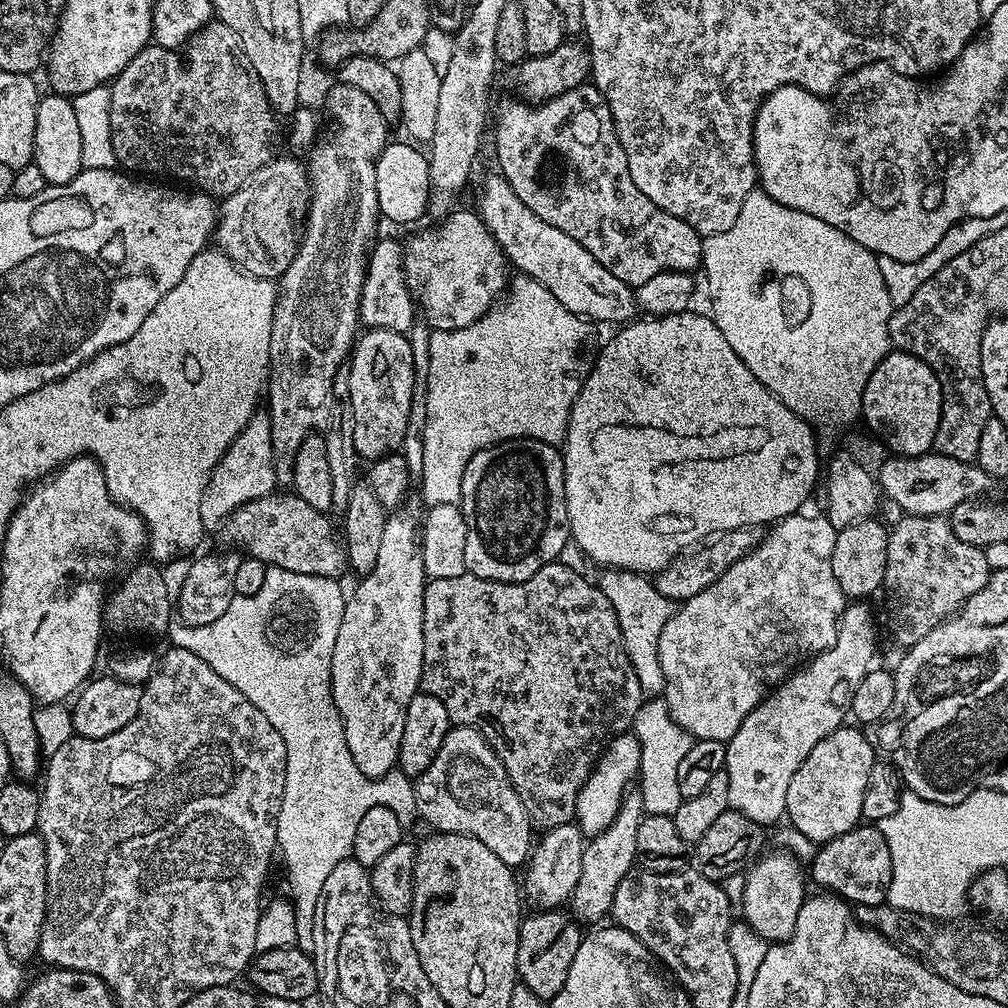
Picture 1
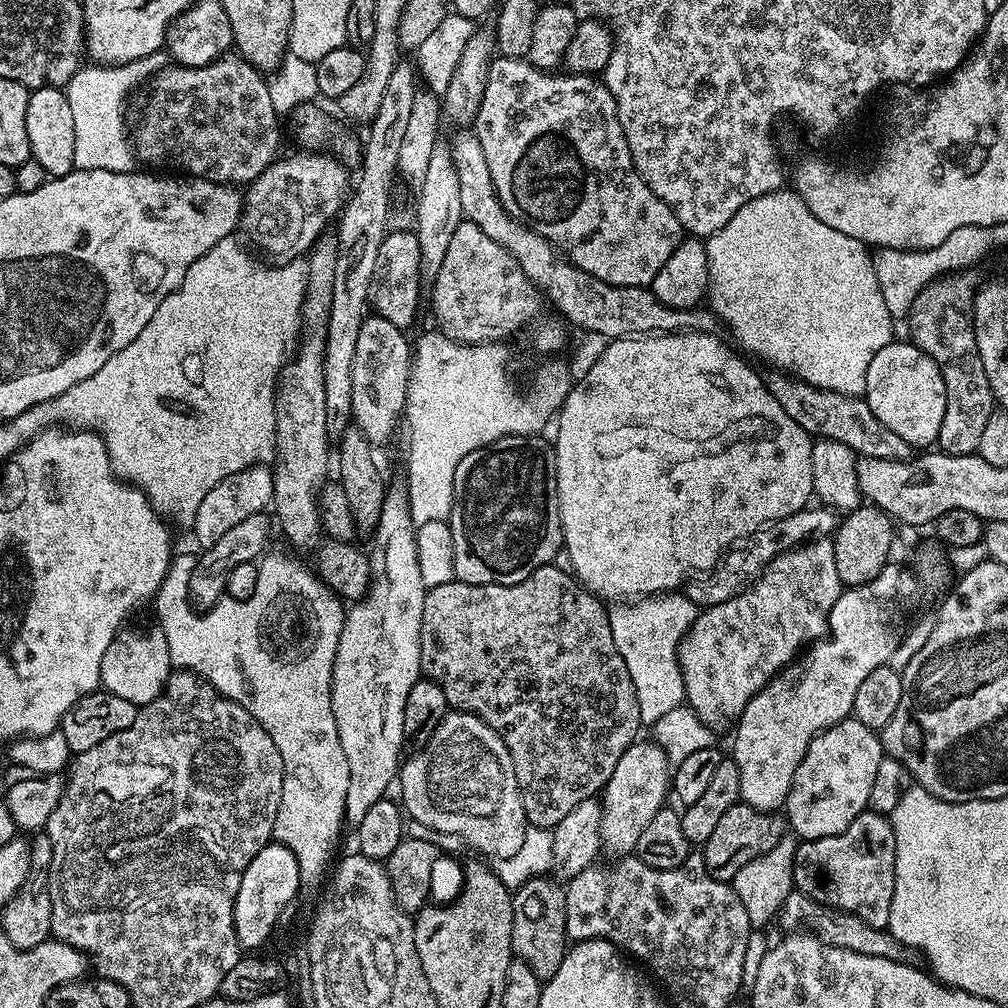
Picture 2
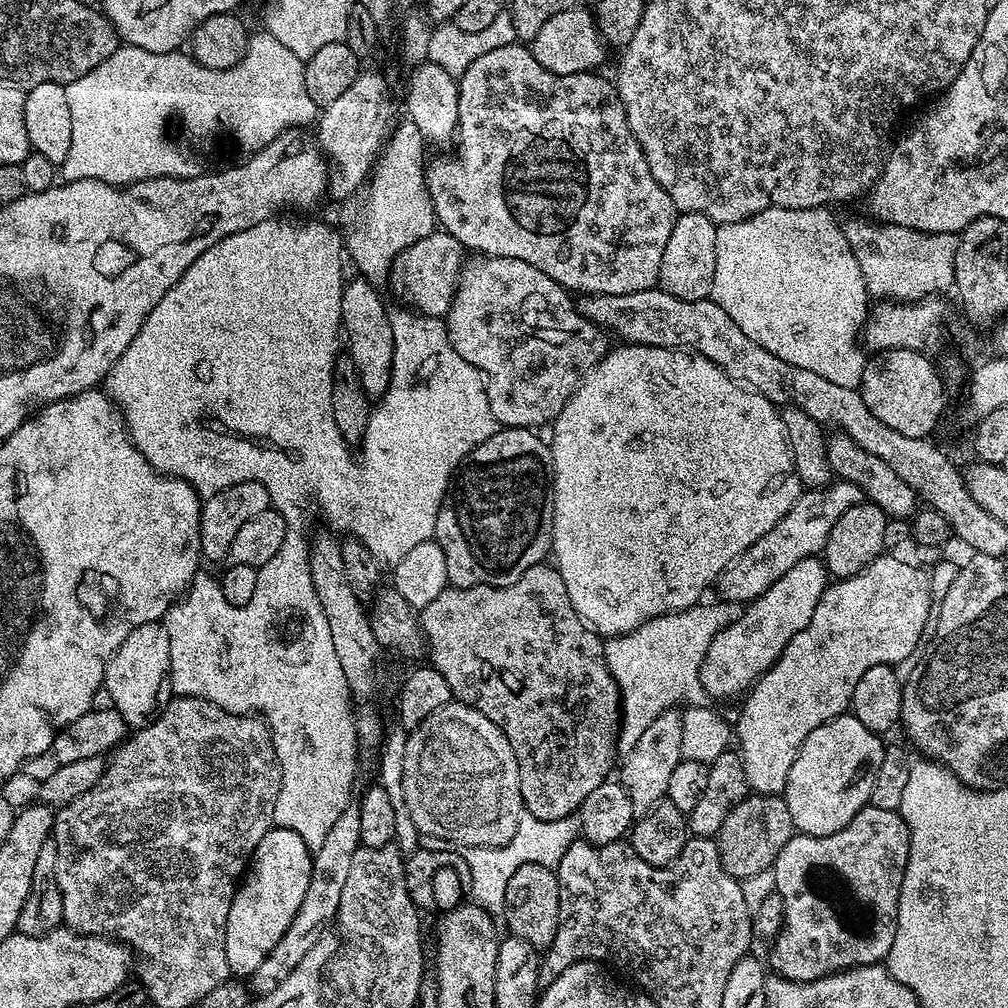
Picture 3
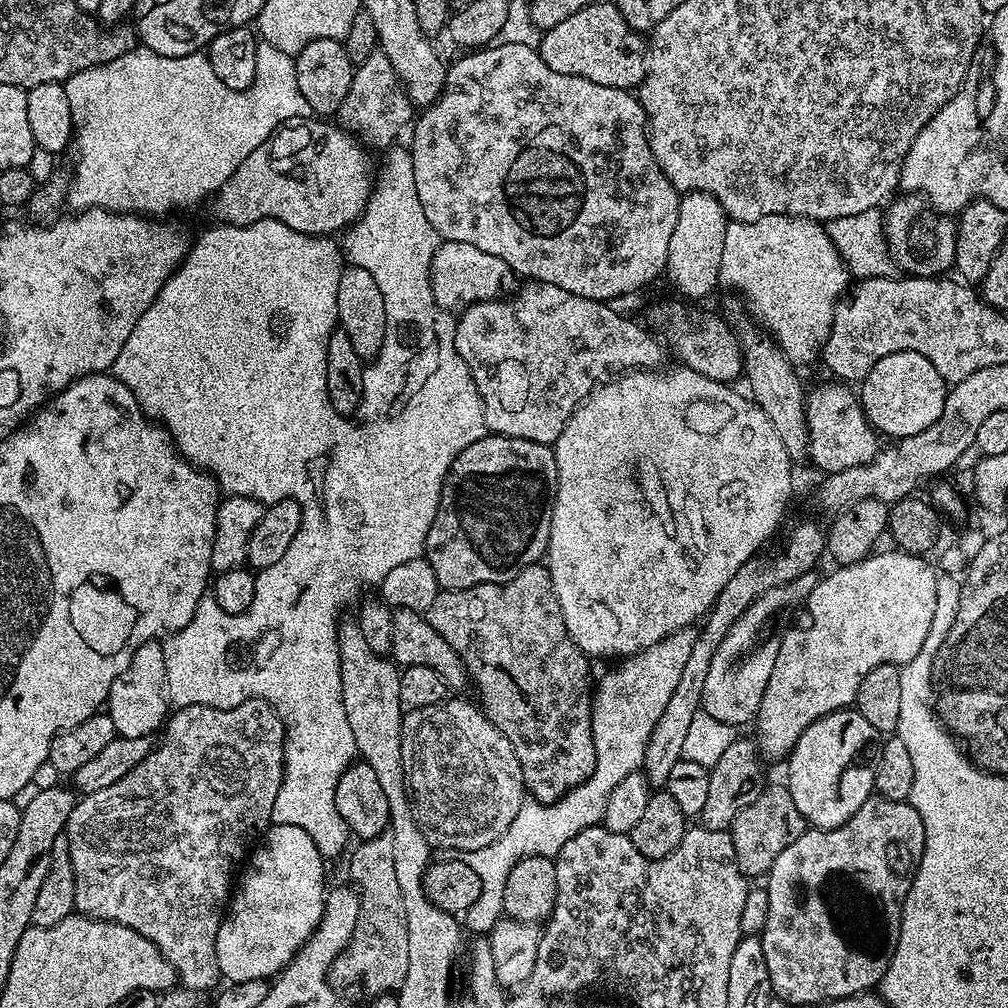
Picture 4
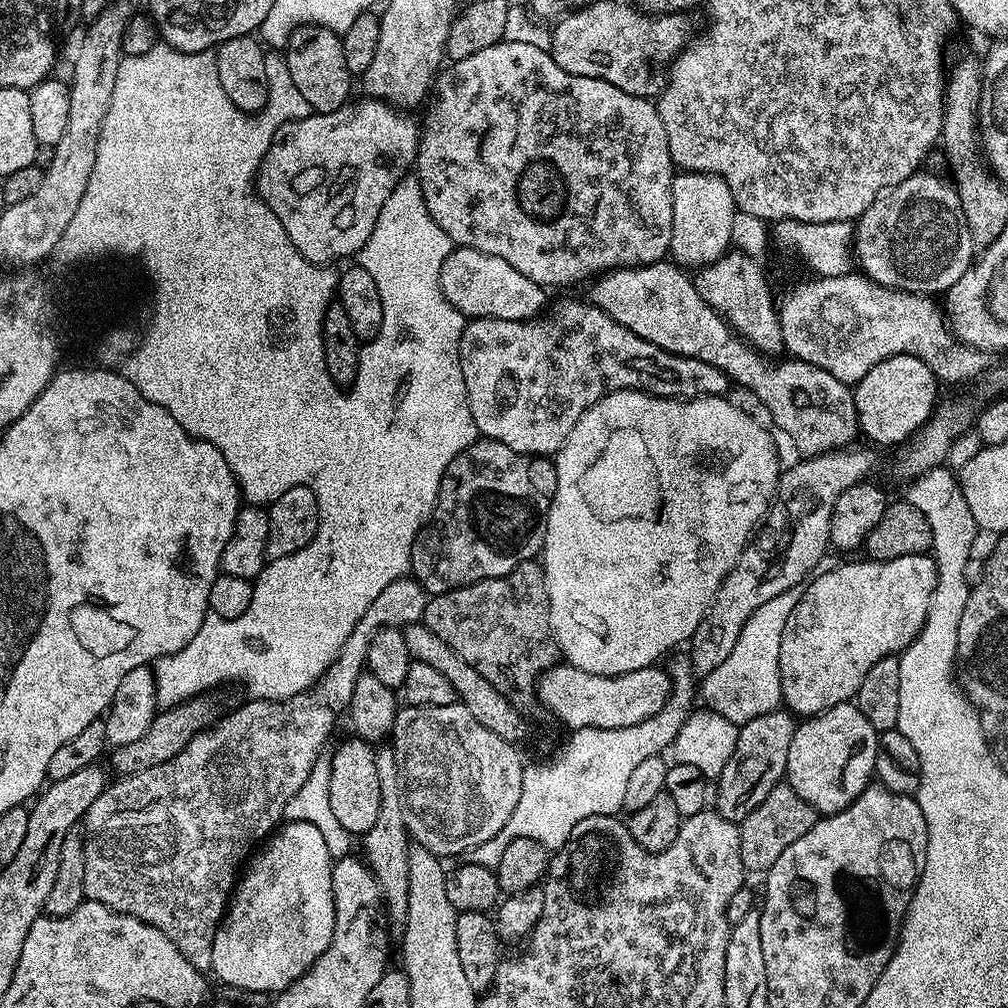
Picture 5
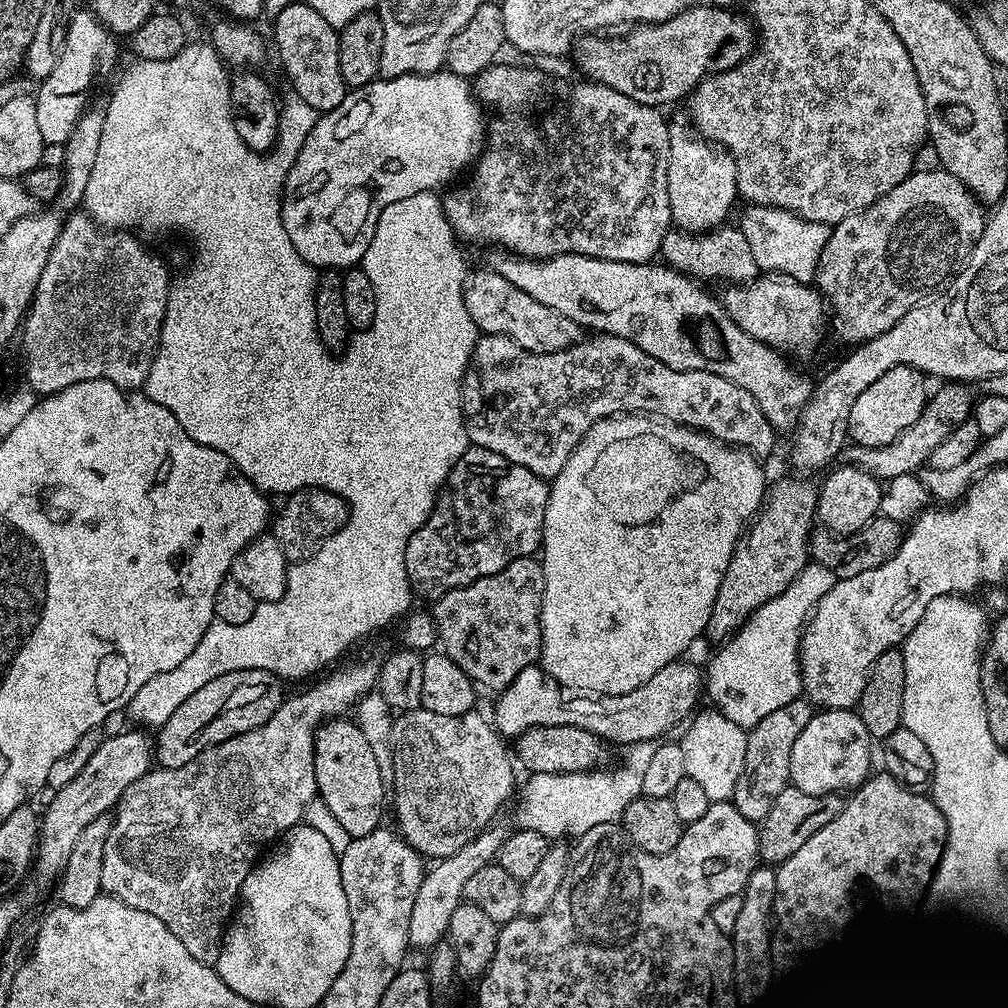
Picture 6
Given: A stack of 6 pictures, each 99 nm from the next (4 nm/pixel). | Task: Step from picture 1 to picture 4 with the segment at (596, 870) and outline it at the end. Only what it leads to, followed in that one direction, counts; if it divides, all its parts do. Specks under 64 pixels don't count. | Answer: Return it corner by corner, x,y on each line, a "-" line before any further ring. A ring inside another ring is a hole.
804,520
796,524
788,532
788,541
784,544
784,552
777,556
757,555
748,560
722,586
718,598
712,603
712,611
703,617
704,629
699,629
694,642
694,650
690,650
690,659
682,669
682,678
678,678
678,686
674,694
670,694
670,702
666,704
666,710
662,712
662,718
654,726
654,734
650,734
650,742
646,746
644,754
643,774
649,785
667,785
670,778
670,769
674,762
682,758
682,741
694,719
694,714
701,711
700,699
702,698
702,686
706,686
706,674
710,674
710,662
714,654
720,649
723,640
729,639
734,622
738,622
740,616
745,615
751,609
753,602
759,596
768,596
773,590
779,590
789,580
796,580
803,572
808,572
817,567
820,555
826,552
826,532
823,527
819,528
812,520

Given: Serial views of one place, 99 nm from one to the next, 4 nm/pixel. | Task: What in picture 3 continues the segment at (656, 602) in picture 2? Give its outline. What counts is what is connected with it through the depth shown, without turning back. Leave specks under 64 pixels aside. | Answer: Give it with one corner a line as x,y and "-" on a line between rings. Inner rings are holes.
701,602
681,612
650,618
642,626
621,636
611,637
604,645
604,657
620,691
620,730
618,748
628,753
642,733
667,708
676,708
679,700
700,683
700,667
710,650
710,642
726,625
741,614
739,604

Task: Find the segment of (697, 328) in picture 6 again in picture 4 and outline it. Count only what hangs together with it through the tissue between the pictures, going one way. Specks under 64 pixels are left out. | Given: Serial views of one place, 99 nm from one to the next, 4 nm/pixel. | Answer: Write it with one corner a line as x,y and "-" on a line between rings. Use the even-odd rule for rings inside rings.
831,382
832,384
820,384
813,392
809,391
806,396
804,409
806,410
806,426
808,427
808,460
816,463
821,468
821,473
837,472
846,470
850,466
862,466
875,458
882,444
878,442
878,433
868,419
864,417
864,408
860,404
860,397
855,391
852,392
847,383

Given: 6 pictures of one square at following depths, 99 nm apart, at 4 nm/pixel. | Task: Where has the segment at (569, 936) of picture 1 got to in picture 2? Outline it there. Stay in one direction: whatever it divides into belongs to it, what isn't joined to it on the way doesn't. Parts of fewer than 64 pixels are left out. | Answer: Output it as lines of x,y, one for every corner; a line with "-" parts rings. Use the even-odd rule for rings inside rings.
533,878
512,892
512,950
515,959
526,962
543,982
558,974
565,952
570,947
566,934
564,888
549,878

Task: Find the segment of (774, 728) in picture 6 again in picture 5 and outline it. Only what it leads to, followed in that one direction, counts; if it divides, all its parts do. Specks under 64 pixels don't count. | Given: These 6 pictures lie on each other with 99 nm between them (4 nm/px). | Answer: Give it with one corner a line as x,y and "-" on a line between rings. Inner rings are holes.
777,710
739,725
734,754
730,754
730,762
722,766
722,774
714,780
714,811
722,814
722,818
739,825
746,814
750,814
750,810
754,810
754,806
760,805
766,794
774,790
774,786
782,783
788,770
790,742
797,723
793,713

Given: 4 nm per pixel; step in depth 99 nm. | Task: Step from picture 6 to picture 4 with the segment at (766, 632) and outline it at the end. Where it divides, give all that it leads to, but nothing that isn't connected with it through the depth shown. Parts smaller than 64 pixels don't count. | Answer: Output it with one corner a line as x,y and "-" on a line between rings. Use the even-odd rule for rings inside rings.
801,578
789,580
769,599
766,610
757,612
751,617
752,621
748,621
749,617
743,615
738,618
738,622
734,622
732,627
734,635
720,644
720,649
716,651
710,662
710,674
706,674
706,686
702,686
700,707
703,712
710,714
710,718
718,718
718,722
726,722
733,726
744,724
747,720
748,723
755,721
762,694
766,694
766,682
770,682
770,674
774,670
776,644
770,642
754,649
745,660
740,660
737,664
736,659
751,646
752,639
760,632
760,627
775,612
796,604
792,599
792,592
800,592
800,588
808,588
808,580
801,580

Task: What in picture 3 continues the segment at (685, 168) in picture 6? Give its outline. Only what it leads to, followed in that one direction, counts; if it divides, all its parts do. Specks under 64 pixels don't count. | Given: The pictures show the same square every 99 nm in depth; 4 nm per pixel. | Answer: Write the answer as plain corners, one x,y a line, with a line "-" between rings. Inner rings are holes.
682,212
677,215
674,230
662,253
662,266
658,286
666,294
683,300
707,300
714,286
714,246
717,225
710,218
697,212

